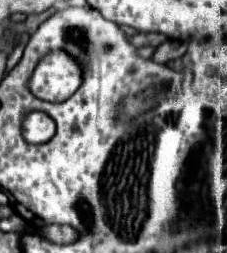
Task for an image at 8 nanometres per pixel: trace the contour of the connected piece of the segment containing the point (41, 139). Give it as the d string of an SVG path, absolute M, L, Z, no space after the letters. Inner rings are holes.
M30 111L22 117L22 135L26 143L46 143L56 131L54 119L44 111Z

